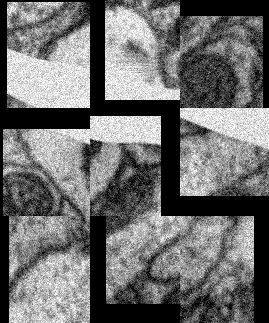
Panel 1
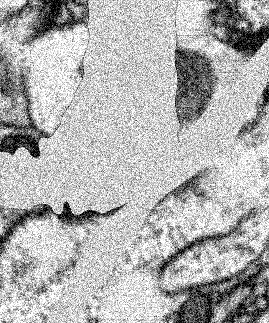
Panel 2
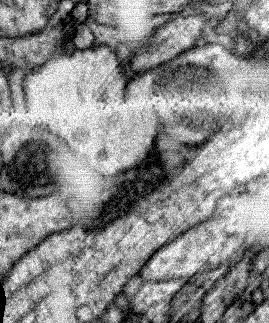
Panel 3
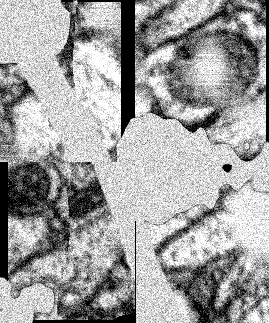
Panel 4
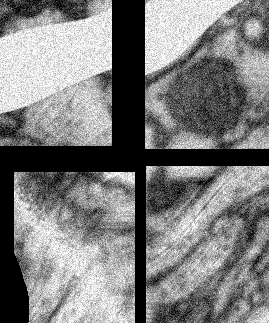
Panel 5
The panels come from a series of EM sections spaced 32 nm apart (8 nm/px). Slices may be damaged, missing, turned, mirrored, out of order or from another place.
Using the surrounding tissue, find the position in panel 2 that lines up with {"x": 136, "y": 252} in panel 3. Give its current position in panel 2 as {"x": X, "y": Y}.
{"x": 146, "y": 264}

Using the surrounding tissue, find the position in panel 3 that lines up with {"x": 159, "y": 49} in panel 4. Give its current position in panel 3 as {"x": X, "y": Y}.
{"x": 137, "y": 79}

